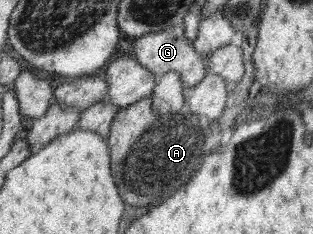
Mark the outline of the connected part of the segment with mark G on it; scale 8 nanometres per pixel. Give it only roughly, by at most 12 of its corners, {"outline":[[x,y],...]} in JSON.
{"outline":[[184,25],[132,40],[141,66],[178,73],[187,87],[209,75]]}

